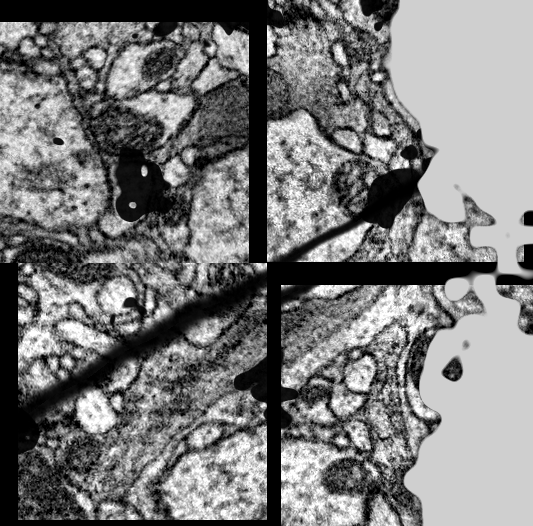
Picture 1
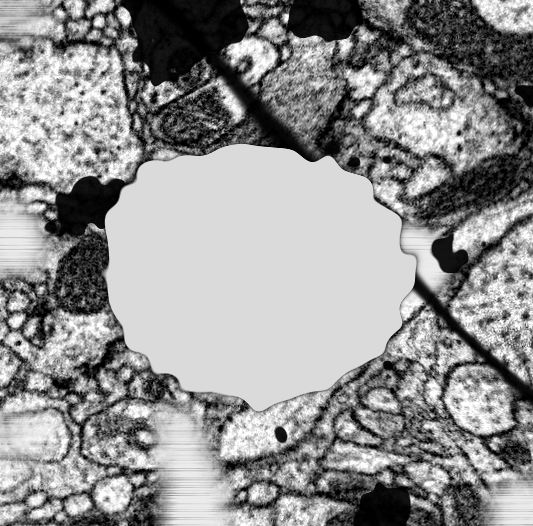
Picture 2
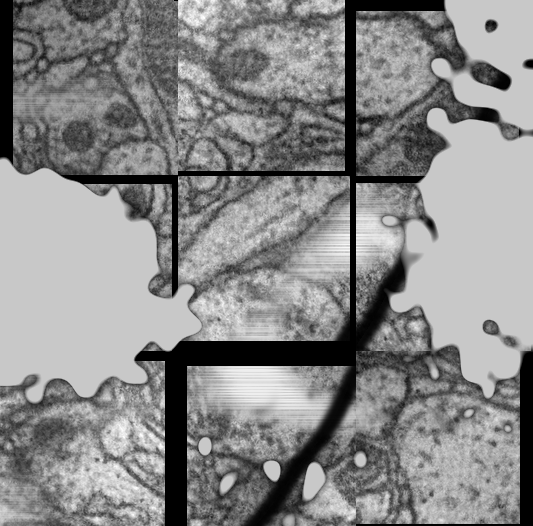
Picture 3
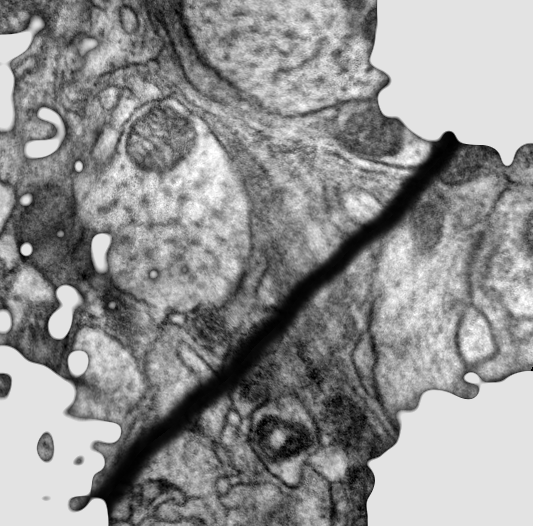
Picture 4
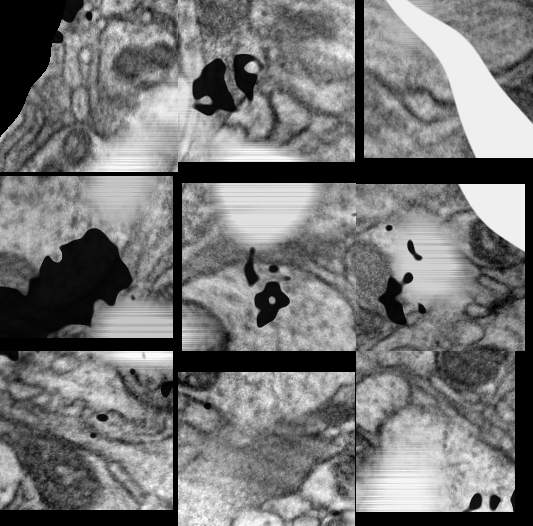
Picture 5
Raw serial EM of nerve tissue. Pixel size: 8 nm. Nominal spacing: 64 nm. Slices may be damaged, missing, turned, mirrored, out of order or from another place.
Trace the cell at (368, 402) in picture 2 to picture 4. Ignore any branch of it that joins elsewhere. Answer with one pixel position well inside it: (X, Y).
(361, 206)

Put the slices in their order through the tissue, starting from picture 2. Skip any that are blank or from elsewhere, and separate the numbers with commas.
2, 3, 5, 4, 1

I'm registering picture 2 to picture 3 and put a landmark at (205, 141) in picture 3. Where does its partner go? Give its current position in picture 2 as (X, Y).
(390, 437)

